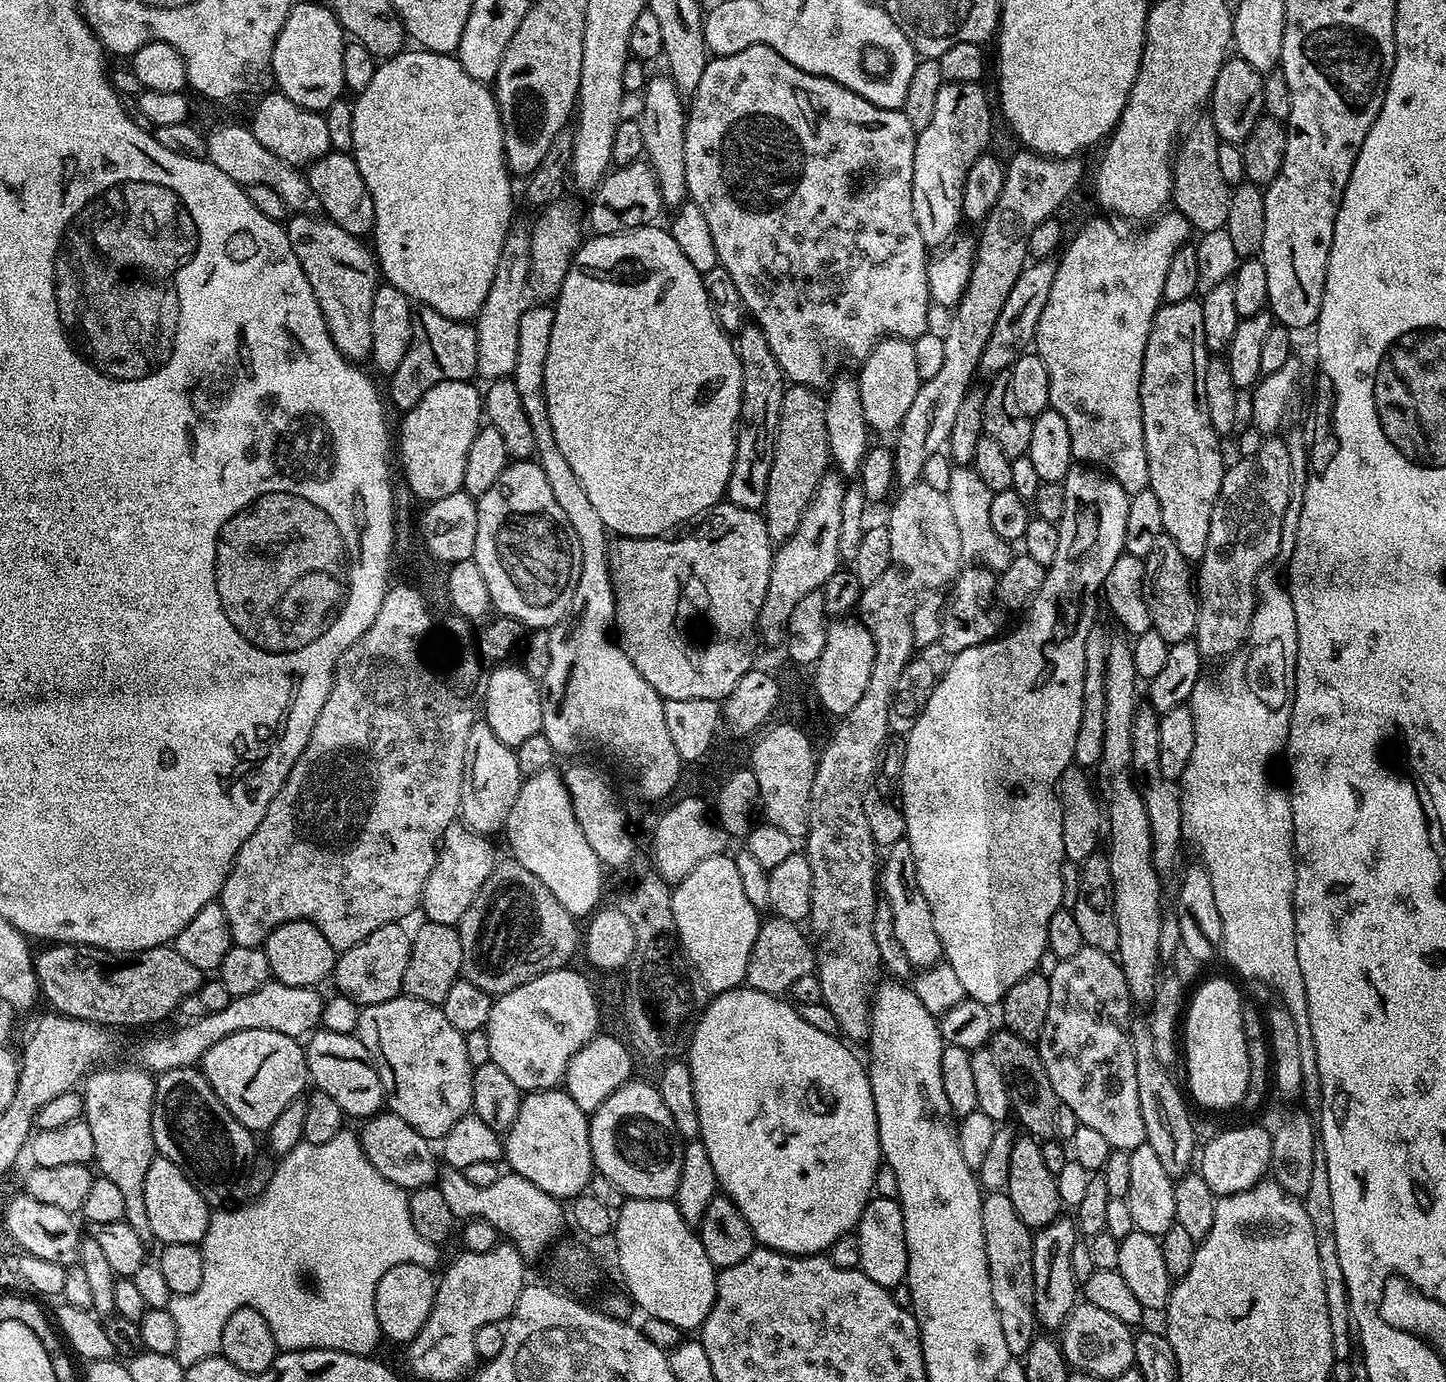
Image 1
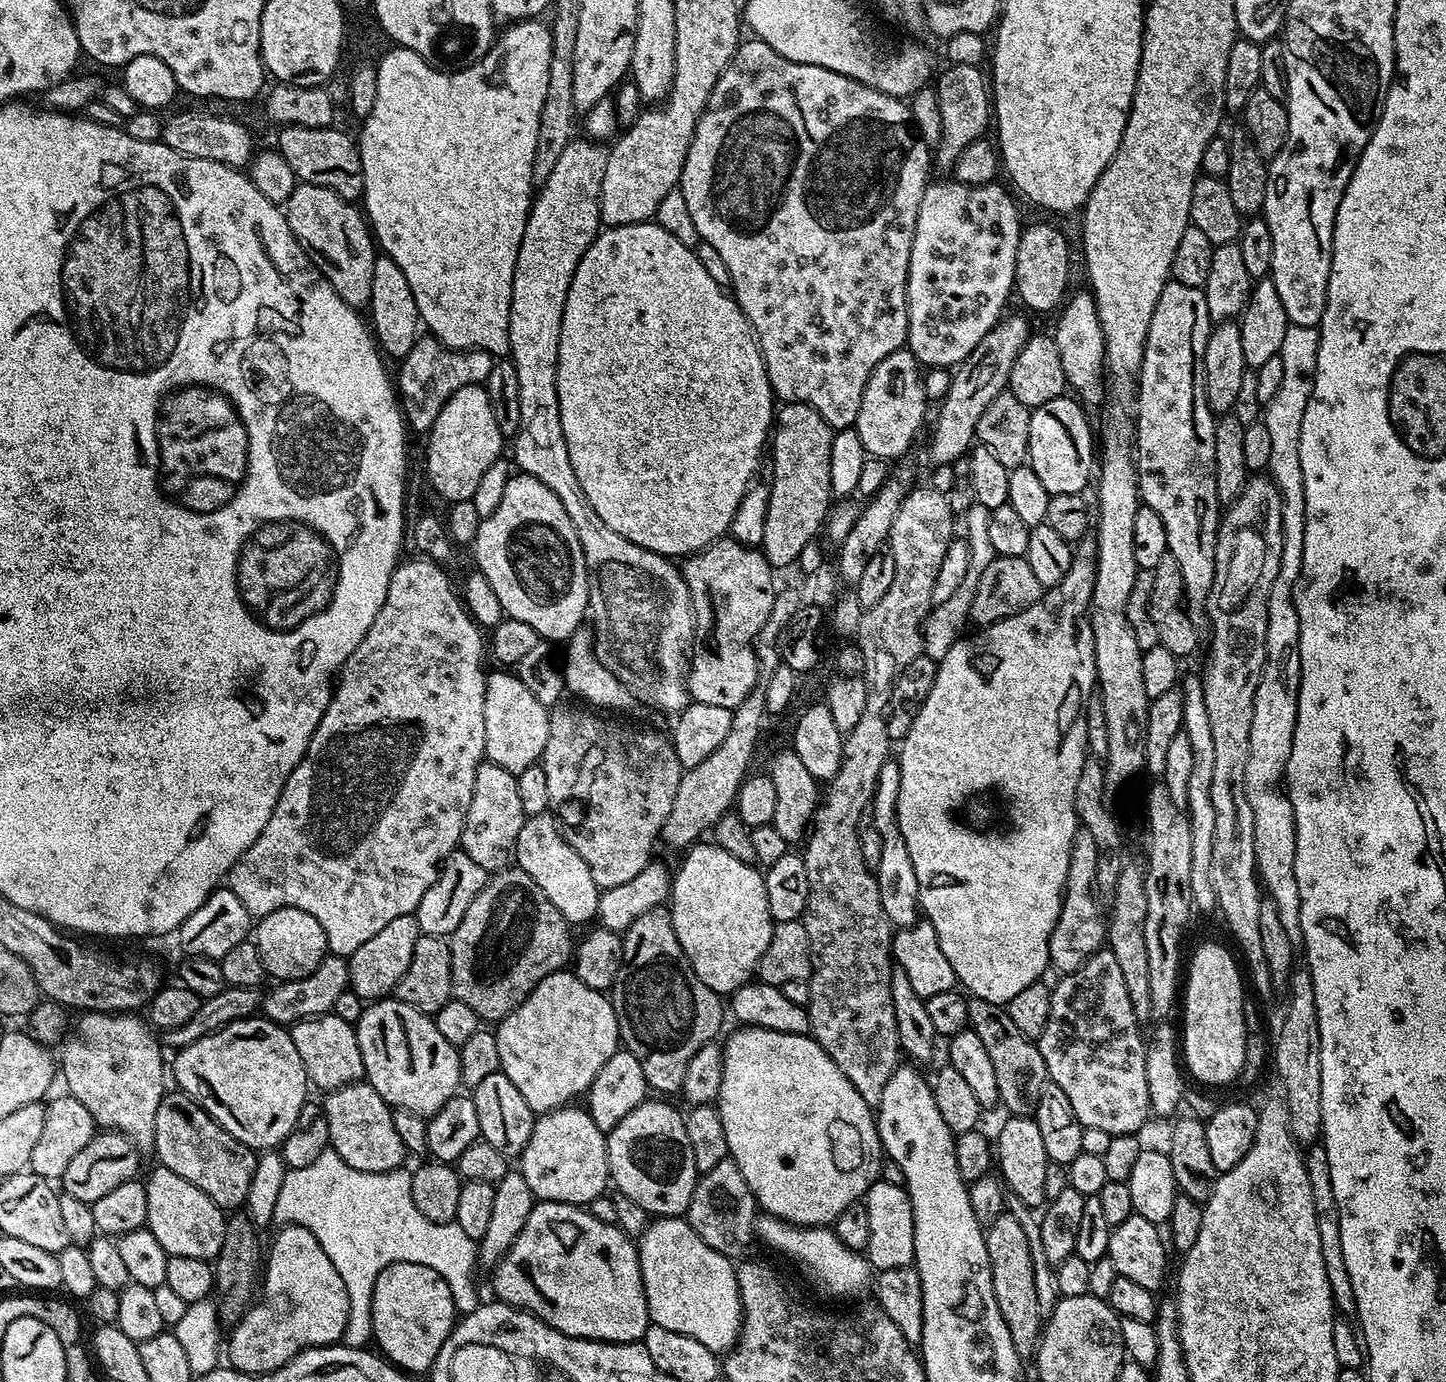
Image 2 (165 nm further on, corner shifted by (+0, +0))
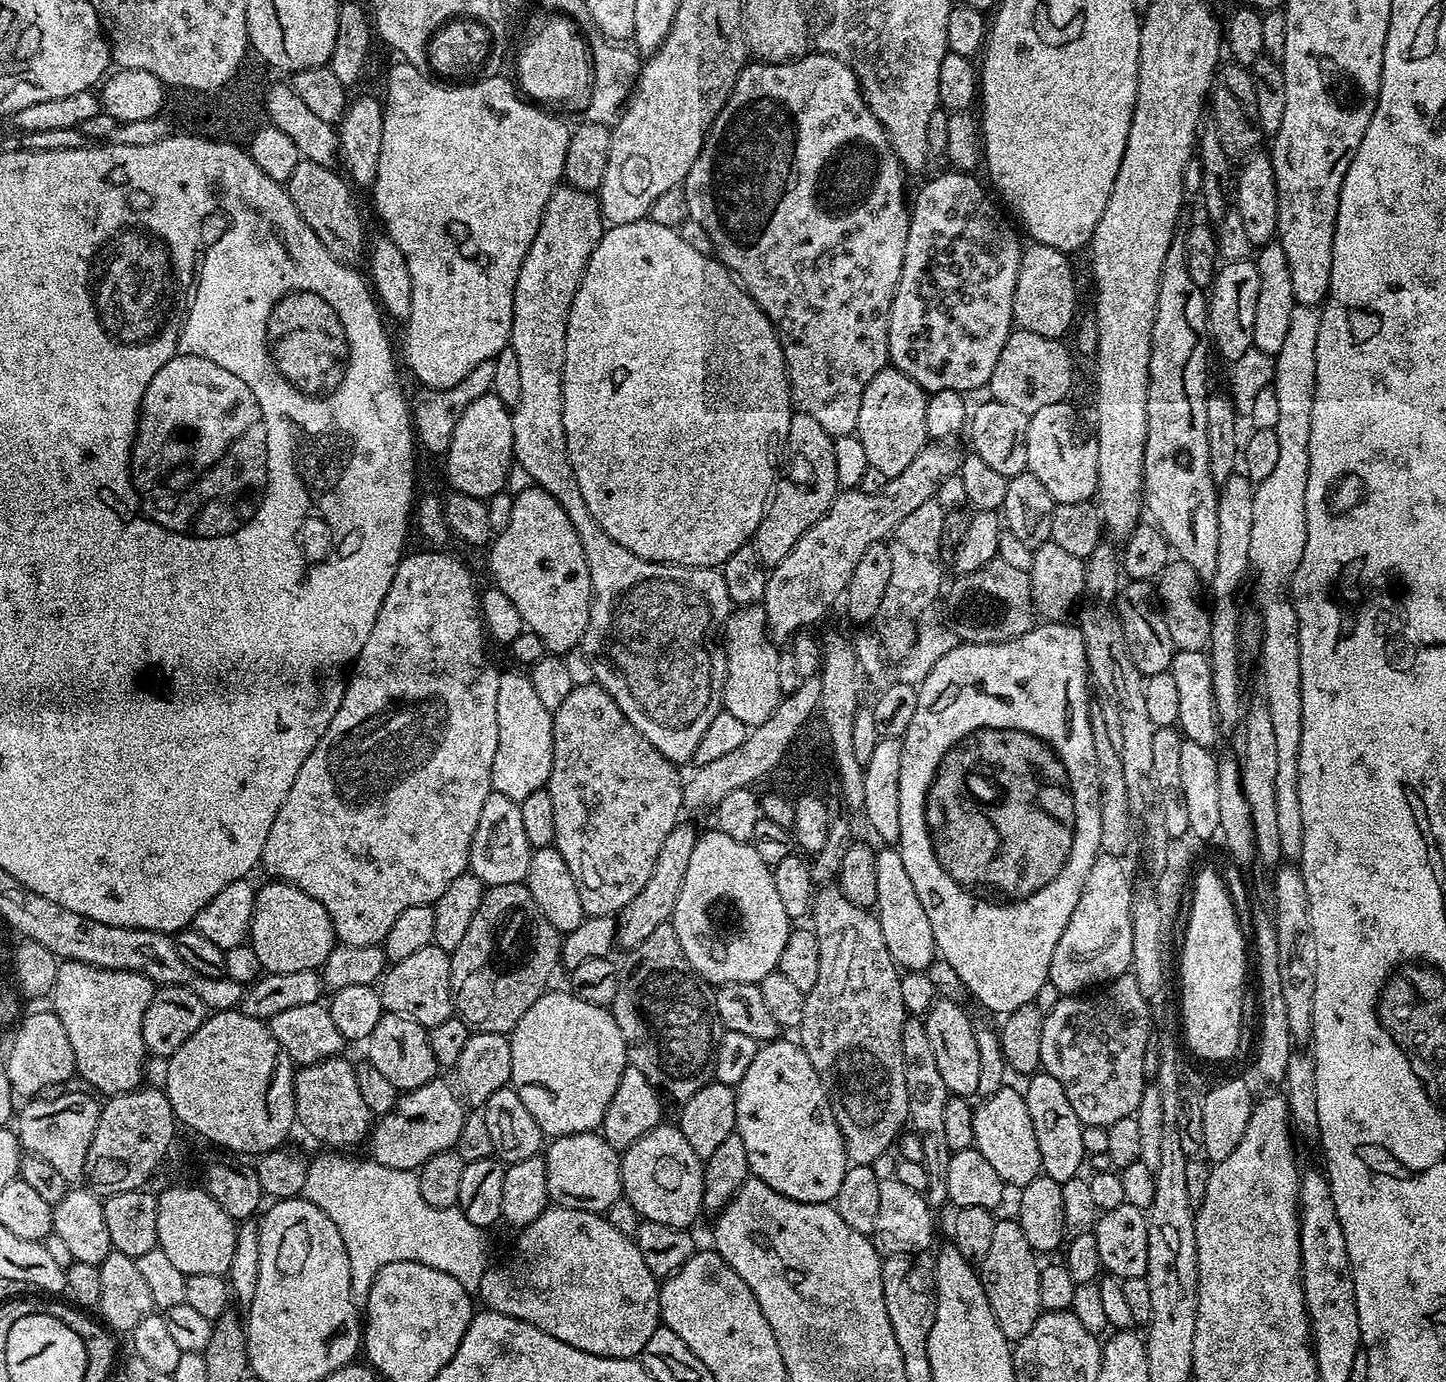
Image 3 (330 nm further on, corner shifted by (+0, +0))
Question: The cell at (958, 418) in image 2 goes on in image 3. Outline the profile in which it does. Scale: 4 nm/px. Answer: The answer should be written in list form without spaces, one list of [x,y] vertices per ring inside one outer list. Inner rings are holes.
[[[929,442],[925,448],[902,470],[902,474],[891,477],[884,489],[869,496],[859,490],[844,490],[836,497],[836,501],[830,506],[821,520],[814,522],[802,538],[798,538],[798,546],[778,562],[776,568],[771,569],[766,582],[766,594],[762,601],[762,607],[768,619],[768,631],[771,639],[776,642],[787,641],[796,635],[811,629],[811,624],[816,624],[832,607],[837,607],[838,601],[843,597],[844,591],[848,589],[850,574],[854,574],[854,566],[858,566],[858,558],[870,550],[870,546],[887,541],[891,537],[892,531],[902,522],[902,518],[907,518],[922,502],[933,499],[939,484],[946,481],[946,478],[957,475],[960,471],[961,453],[956,453],[954,449],[947,448],[944,442]]]

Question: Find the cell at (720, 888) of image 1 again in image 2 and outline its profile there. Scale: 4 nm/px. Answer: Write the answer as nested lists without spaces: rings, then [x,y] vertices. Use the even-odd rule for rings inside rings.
[[[697,842],[683,853],[680,869],[672,878],[670,911],[674,922],[674,934],[698,978],[710,986],[710,990],[731,994],[753,979],[756,964],[762,958],[762,950],[770,946],[773,918],[767,908],[765,877],[751,864],[726,854],[715,842]]]

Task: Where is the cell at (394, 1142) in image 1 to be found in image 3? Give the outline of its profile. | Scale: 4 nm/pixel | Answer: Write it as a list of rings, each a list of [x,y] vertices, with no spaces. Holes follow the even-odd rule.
[[[332,1056],[316,1064],[305,1064],[295,1073],[294,1106],[299,1127],[304,1127],[316,1140],[329,1144],[332,1150],[348,1150],[351,1144],[363,1145],[374,1123],[372,1111],[358,1090],[353,1061]]]

